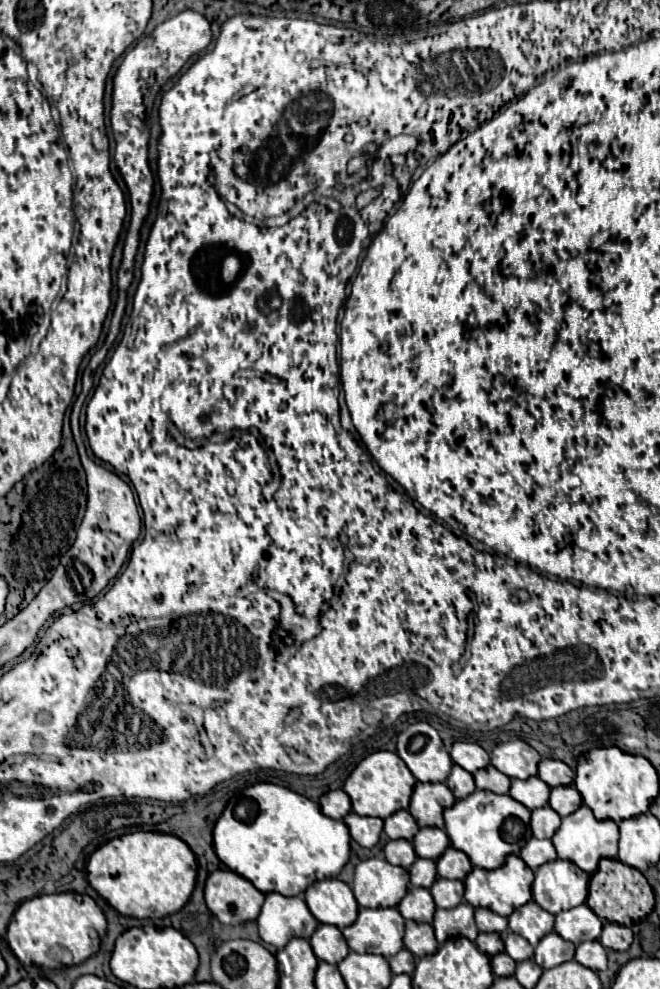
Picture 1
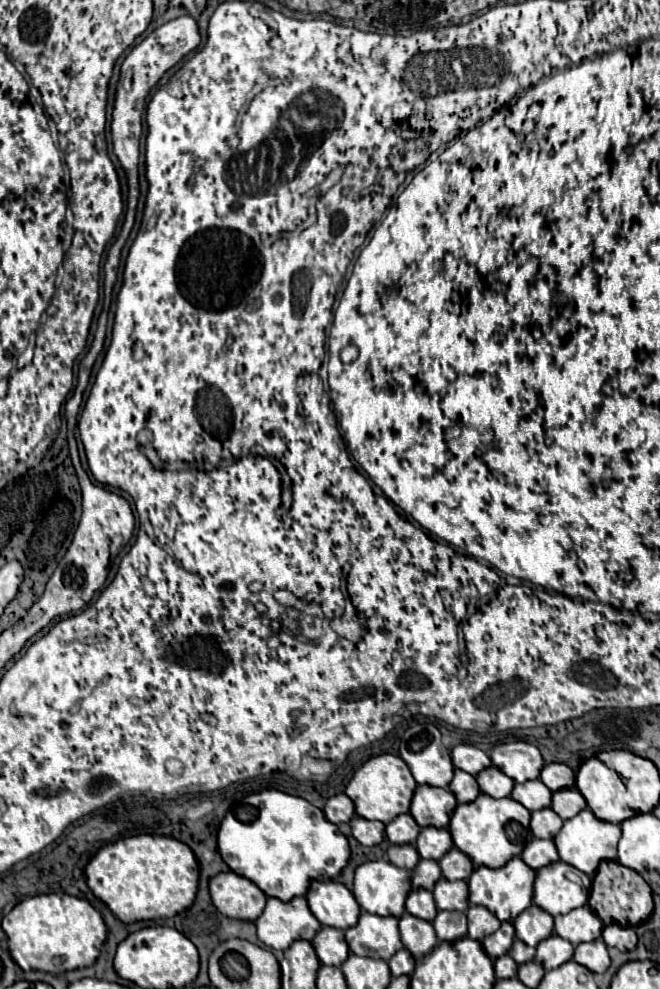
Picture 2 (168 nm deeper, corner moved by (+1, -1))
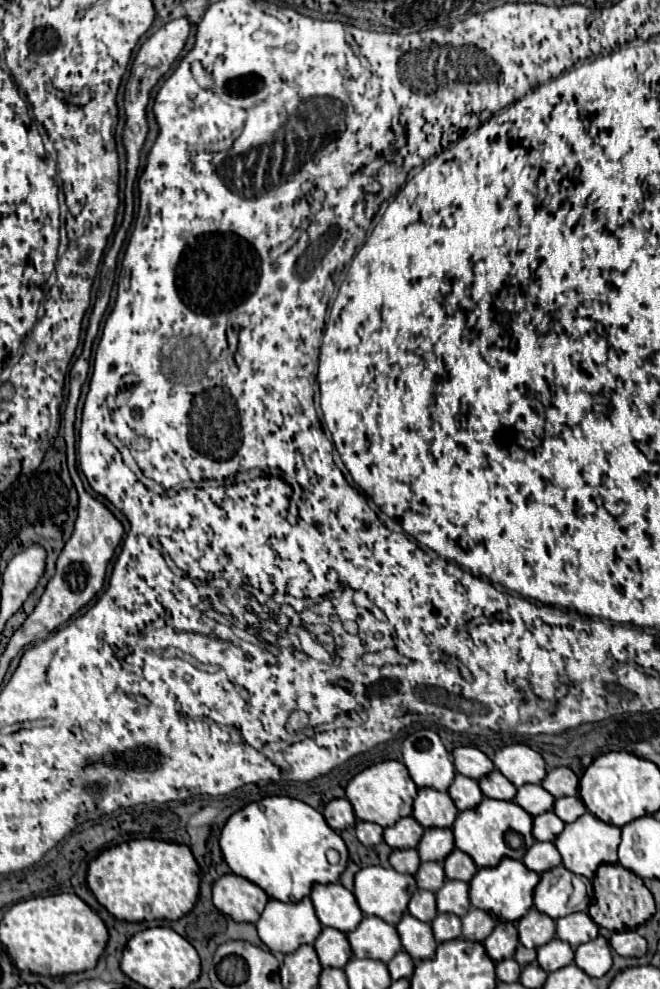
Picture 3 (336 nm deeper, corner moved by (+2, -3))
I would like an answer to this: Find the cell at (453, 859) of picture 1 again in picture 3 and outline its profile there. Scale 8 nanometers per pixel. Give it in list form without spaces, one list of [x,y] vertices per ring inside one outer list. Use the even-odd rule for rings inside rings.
[[[454,849],[446,861],[444,861],[444,873],[448,879],[460,879],[460,881],[470,881],[476,875],[478,867],[472,861],[472,857],[468,857],[464,851]]]

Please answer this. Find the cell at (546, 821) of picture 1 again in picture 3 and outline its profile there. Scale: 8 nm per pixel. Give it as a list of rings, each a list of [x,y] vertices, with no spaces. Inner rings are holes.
[[[554,811],[534,817],[532,833],[534,833],[536,841],[556,841],[556,837],[562,833],[562,829],[564,829],[564,821],[560,821]]]

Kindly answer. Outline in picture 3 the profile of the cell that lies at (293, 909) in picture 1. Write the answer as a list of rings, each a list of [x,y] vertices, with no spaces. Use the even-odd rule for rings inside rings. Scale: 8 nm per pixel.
[[[304,897],[298,903],[282,903],[276,899],[270,899],[262,917],[256,923],[258,935],[262,939],[264,945],[268,945],[270,951],[280,951],[280,953],[292,953],[296,951],[300,945],[304,943],[314,943],[316,937],[322,931],[322,925],[314,913],[314,905],[310,901],[310,897]]]

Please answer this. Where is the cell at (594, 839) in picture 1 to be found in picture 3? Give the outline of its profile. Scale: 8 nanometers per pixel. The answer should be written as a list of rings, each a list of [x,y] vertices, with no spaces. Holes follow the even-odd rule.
[[[584,813],[574,823],[568,823],[560,837],[556,839],[556,849],[562,855],[562,863],[572,873],[584,875],[588,879],[594,879],[596,869],[606,863],[618,863],[618,849],[620,845],[620,829],[614,825],[608,825],[600,821],[598,817],[592,817],[592,813]]]

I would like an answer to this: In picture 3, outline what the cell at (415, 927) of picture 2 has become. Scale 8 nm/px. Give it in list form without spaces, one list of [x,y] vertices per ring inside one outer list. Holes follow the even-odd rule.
[[[408,913],[402,917],[402,921],[396,925],[396,929],[398,929],[404,951],[414,961],[432,957],[432,953],[438,947],[436,939],[432,935],[432,927],[428,923],[424,923],[424,921],[418,921],[416,917],[412,917]]]

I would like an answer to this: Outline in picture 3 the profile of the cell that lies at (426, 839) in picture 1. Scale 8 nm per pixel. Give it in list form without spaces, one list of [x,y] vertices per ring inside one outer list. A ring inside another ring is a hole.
[[[426,829],[424,837],[418,845],[418,853],[422,861],[434,861],[434,863],[444,863],[444,859],[454,851],[454,835],[452,829]]]

